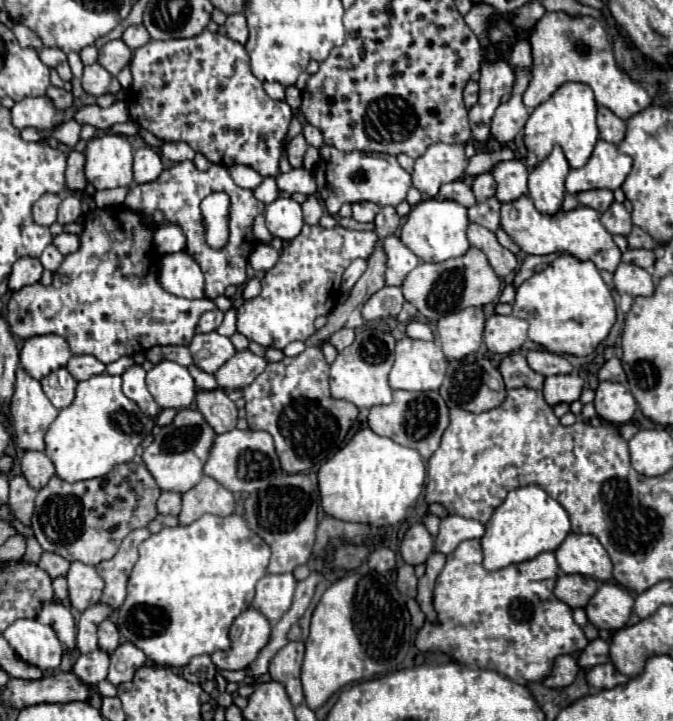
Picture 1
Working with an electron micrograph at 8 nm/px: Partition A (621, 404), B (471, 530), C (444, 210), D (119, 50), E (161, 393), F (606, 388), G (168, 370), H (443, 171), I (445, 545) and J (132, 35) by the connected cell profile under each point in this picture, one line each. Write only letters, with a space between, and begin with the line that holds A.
A F
B I
C
D
E G
H
J

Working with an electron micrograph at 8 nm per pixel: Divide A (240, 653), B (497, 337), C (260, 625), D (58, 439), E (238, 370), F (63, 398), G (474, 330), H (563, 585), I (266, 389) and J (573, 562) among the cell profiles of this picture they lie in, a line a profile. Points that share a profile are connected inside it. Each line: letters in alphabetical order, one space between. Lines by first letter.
A C
B
D
E
F
G
H
I
J

